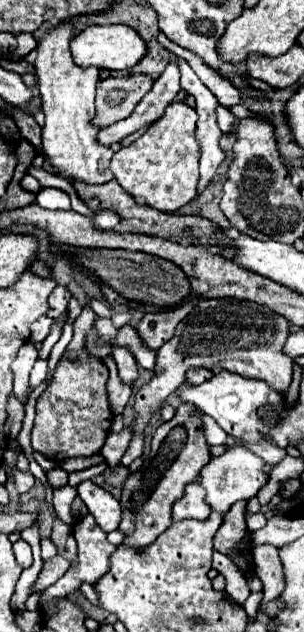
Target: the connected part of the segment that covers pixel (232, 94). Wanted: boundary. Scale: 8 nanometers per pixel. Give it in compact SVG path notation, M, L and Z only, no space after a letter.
M164 34L158 36L158 42L160 42L166 50L170 50L170 52L174 52L176 56L184 58L184 60L192 66L192 70L196 70L198 78L206 84L206 88L208 88L212 94L216 94L216 98L218 98L218 102L220 102L222 106L228 106L228 108L230 108L230 106L234 106L234 104L240 102L240 92L238 92L238 88L234 88L228 80L220 78L214 70L210 70L200 56L194 56L190 50L184 50L182 46L172 44L172 40L168 40Z

